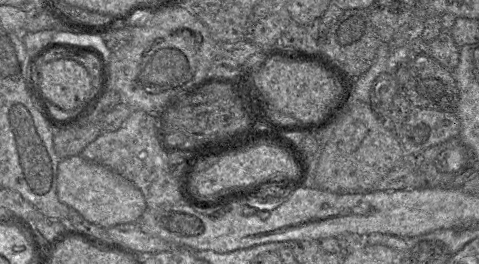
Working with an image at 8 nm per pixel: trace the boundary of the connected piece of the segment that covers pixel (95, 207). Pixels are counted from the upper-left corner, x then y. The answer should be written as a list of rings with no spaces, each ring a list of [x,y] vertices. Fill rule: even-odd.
[[[81,155],[61,158],[57,173],[57,196],[87,221],[105,229],[119,224],[137,223],[147,208],[142,192],[132,182]]]

